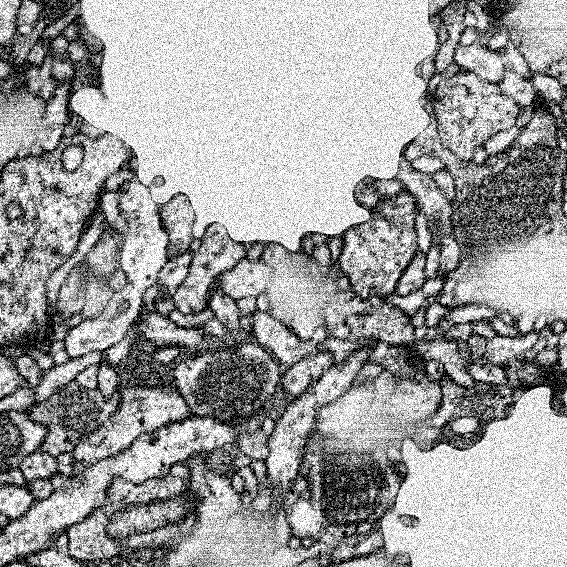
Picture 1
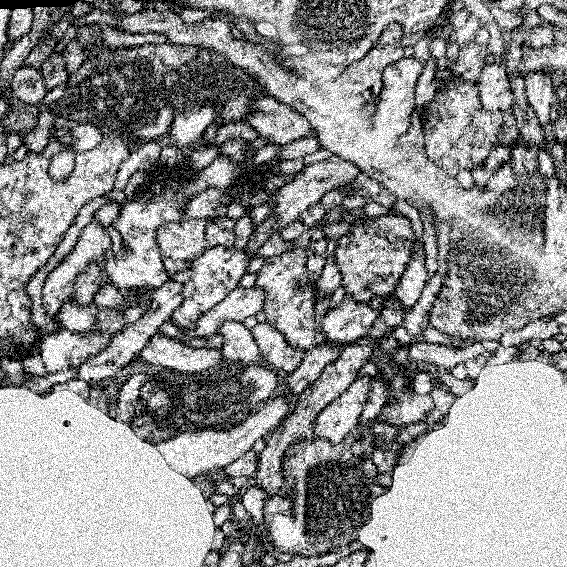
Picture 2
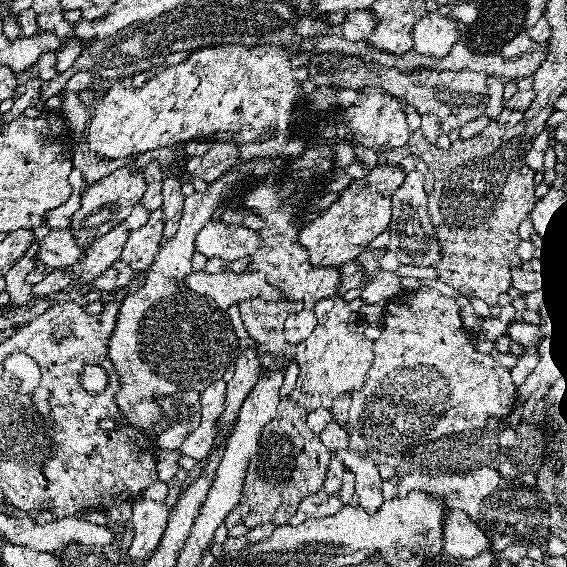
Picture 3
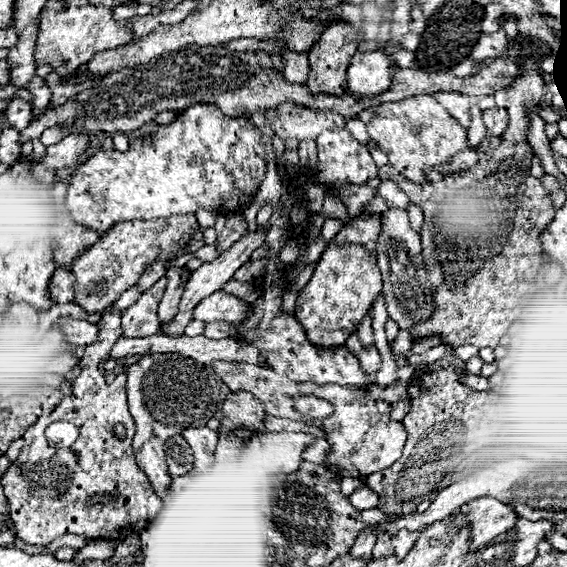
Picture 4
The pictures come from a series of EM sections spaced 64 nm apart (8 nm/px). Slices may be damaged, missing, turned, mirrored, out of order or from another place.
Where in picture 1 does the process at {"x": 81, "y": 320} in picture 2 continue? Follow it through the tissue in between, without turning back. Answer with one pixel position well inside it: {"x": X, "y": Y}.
{"x": 98, "y": 294}

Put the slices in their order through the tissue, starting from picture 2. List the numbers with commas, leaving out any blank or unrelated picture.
2, 1, 4, 3

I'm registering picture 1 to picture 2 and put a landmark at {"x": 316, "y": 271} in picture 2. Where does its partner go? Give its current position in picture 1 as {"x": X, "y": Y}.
{"x": 319, "y": 263}

